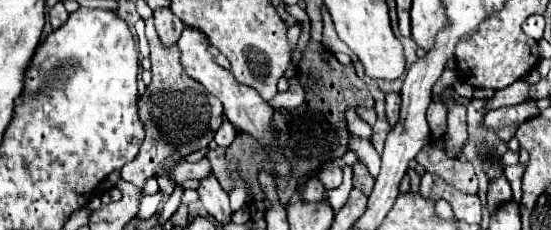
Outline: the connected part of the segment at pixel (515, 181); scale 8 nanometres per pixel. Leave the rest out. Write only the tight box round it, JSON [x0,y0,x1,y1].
[505,163,525,204]

